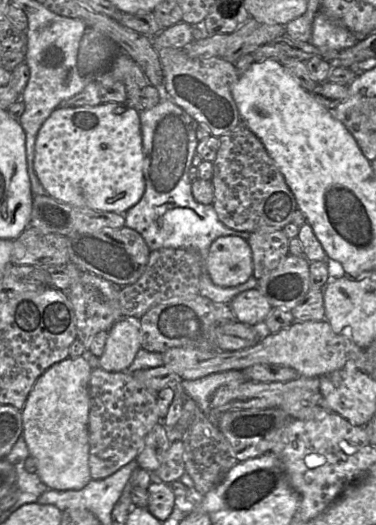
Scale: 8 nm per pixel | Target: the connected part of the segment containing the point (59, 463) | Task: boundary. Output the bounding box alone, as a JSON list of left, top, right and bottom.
[22,357,92,491]

